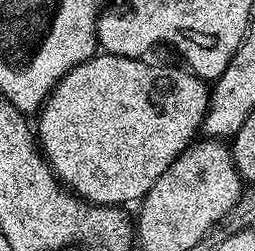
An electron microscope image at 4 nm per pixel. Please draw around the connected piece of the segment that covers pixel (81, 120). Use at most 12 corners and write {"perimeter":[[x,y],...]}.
{"perimeter":[[100,51],[34,129],[93,205],[139,203],[197,140],[210,89]]}

